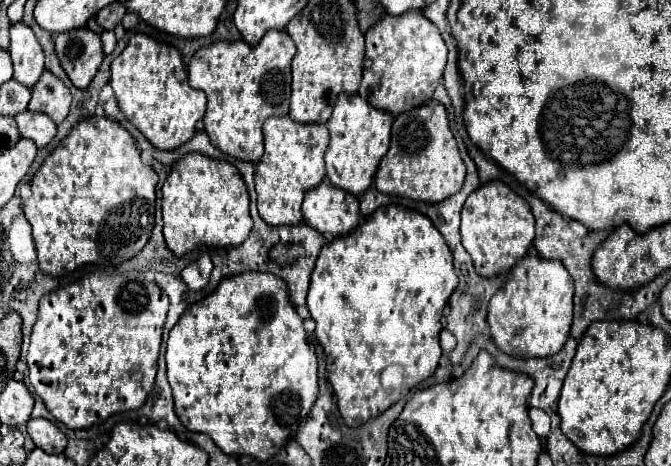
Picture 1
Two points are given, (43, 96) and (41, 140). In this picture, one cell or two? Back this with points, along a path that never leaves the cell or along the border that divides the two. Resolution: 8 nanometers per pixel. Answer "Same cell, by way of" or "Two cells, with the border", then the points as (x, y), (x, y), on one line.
Two cells, with the border (28, 110), (48, 115), (58, 126)

